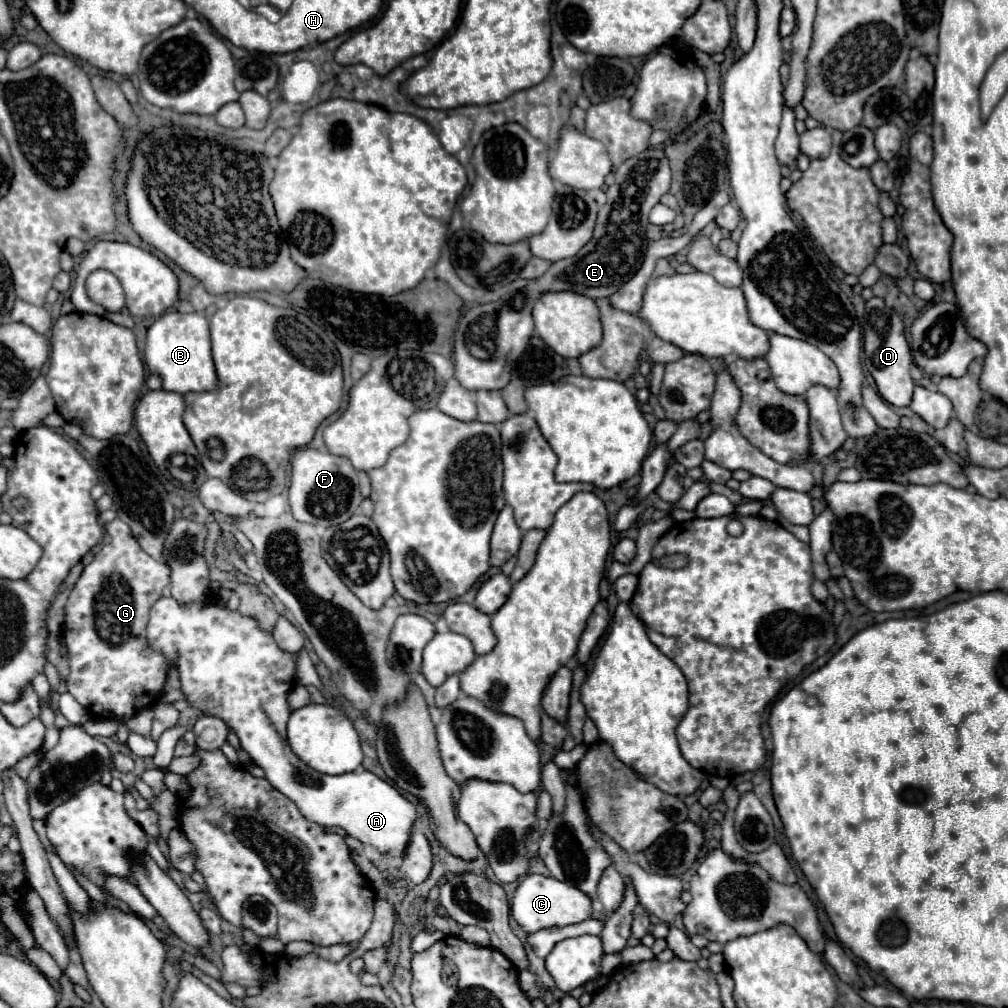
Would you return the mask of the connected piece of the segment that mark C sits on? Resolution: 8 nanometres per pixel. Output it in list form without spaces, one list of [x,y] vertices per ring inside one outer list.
[[[528,874],[516,888],[512,904],[510,904],[510,914],[518,922],[518,926],[526,932],[538,932],[542,928],[552,928],[552,926],[570,926],[578,924],[582,920],[588,920],[592,914],[592,902],[586,894],[582,894],[578,888],[568,886],[564,882],[558,882],[548,876],[538,876],[538,874]]]

